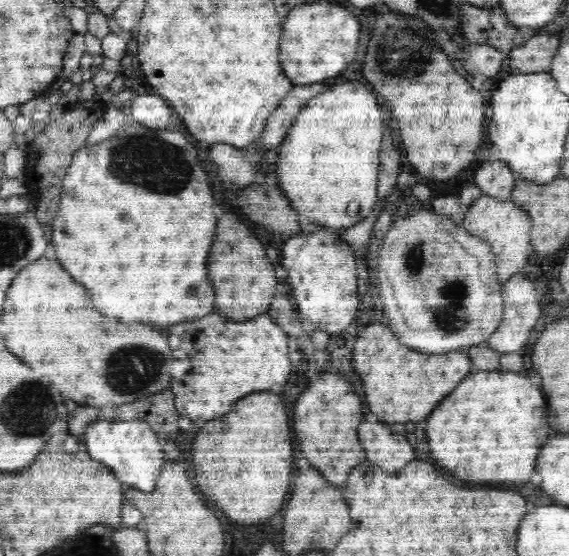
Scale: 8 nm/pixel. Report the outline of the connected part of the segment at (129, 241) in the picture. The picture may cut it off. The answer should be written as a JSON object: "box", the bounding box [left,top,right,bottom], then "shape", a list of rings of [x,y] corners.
{"box":[48,123,216,327],"shape":[[[132,123],[132,126],[124,124],[112,138],[98,144],[86,145],[73,153],[69,166],[62,171],[59,209],[54,218],[52,231],[48,232],[50,242],[58,256],[56,260],[64,266],[64,270],[90,290],[98,312],[104,312],[104,316],[120,318],[120,322],[156,322],[166,327],[166,324],[192,321],[194,318],[208,316],[210,312],[216,310],[212,308],[212,286],[208,284],[208,252],[212,248],[214,234],[216,234],[216,216],[212,212],[214,198],[212,198],[208,176],[204,168],[198,164],[196,150],[186,140],[184,134],[170,132],[170,130],[156,130],[140,123]]]}

